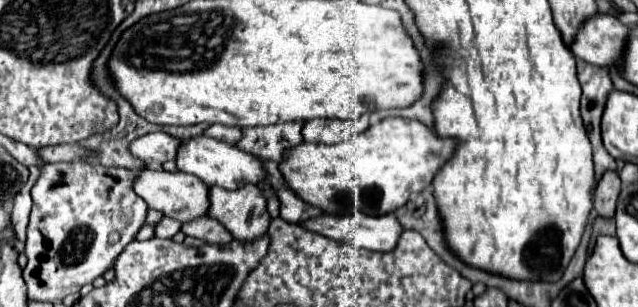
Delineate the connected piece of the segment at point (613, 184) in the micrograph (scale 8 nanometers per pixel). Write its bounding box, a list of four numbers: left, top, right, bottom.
[594,172,620,218]

